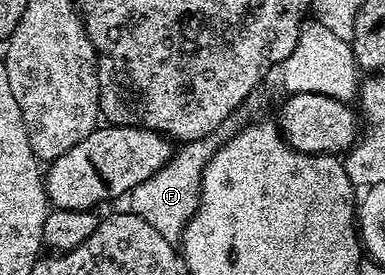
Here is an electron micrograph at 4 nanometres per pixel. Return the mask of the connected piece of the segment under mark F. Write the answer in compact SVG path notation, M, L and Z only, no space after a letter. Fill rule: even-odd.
M258 90L248 95L235 111L227 116L211 135L201 139L184 141L173 153L172 159L157 171L150 180L141 182L139 186L128 193L128 209L137 216L151 223L160 234L168 241L178 243L185 226L198 210L201 201L201 184L203 170L219 148L230 141L236 134L268 114L271 100L265 90Z

